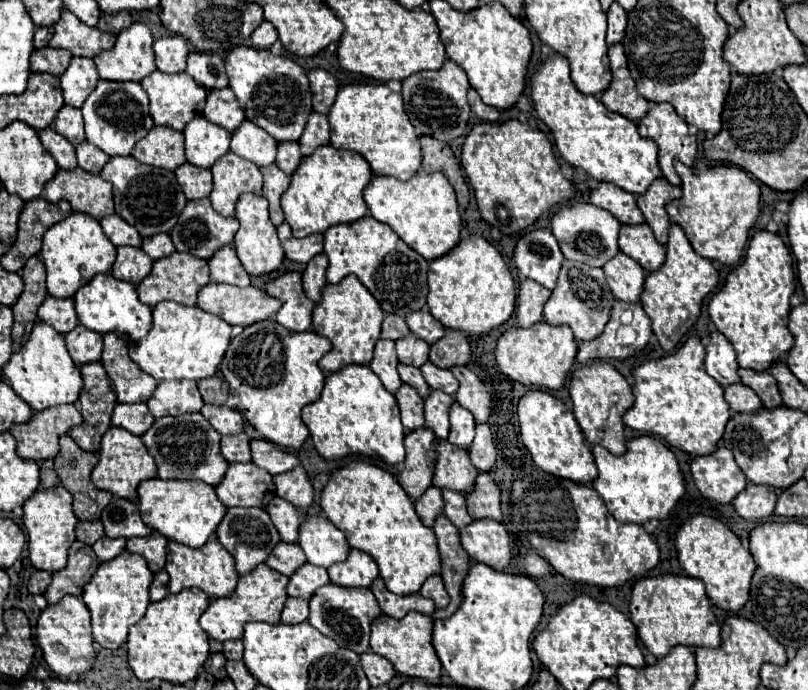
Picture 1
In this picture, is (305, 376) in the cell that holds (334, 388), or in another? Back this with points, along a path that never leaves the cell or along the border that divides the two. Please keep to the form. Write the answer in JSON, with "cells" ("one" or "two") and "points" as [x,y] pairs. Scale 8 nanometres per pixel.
{"cells":"two","points":[[309,437],[309,430],[302,420],[301,411],[308,404],[318,400],[324,389],[326,374]]}

